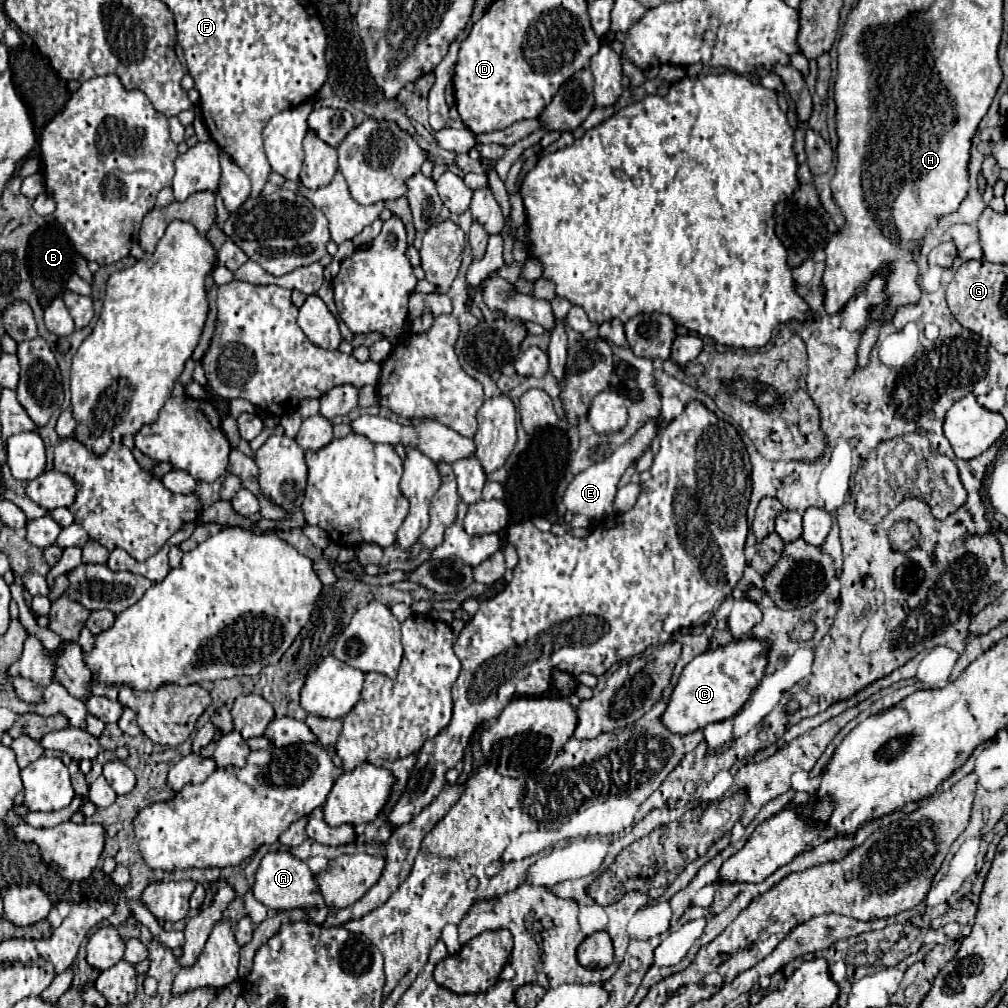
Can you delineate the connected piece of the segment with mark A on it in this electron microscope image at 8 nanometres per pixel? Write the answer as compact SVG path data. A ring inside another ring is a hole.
M268 852L258 870L256 870L256 882L252 886L252 892L258 902L272 910L292 910L292 908L324 908L324 900L320 896L320 888L316 884L314 874L306 866L306 862L298 860L290 852Z

